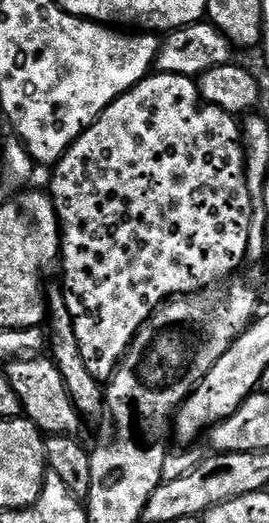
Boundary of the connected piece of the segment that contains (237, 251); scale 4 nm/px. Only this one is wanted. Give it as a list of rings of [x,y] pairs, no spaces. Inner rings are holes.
[[[154,72],[116,99],[66,149],[62,159],[54,163],[52,173],[54,175],[50,178],[48,193],[54,201],[56,216],[62,229],[61,285],[64,287],[72,324],[75,326],[76,343],[79,344],[80,354],[84,358],[88,372],[99,380],[109,380],[117,370],[127,348],[132,344],[136,332],[140,332],[143,324],[154,315],[154,311],[163,302],[180,294],[196,294],[199,290],[217,287],[230,280],[225,278],[232,277],[241,268],[242,262],[247,261],[252,199],[246,183],[246,151],[242,149],[242,128],[235,115],[224,112],[224,108],[216,108],[205,102],[202,93],[198,91],[195,79],[185,78],[179,74]]]

